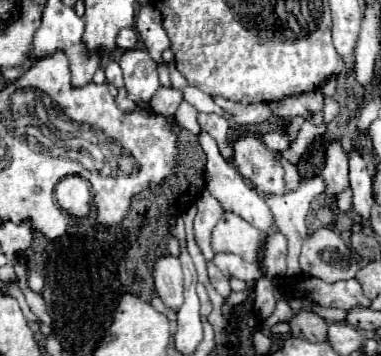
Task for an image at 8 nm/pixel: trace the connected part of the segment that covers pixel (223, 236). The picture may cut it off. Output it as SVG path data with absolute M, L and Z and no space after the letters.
M223 213L219 223L213 229L211 239L213 251L229 251L241 255L245 261L255 261L259 255L261 245L261 231L255 229L251 223L243 221L235 213Z

